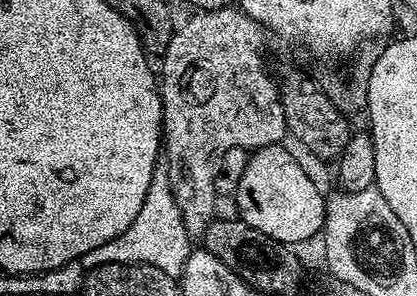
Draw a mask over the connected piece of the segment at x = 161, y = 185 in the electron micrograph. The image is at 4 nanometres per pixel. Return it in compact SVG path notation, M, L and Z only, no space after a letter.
M165 170L154 171L151 186L147 186L147 198L143 198L143 210L135 214L135 222L111 242L91 250L81 256L82 269L88 270L104 264L146 264L159 266L163 274L180 277L183 266L191 251L190 233L185 231L185 219L181 217L179 206L169 185L169 174Z

